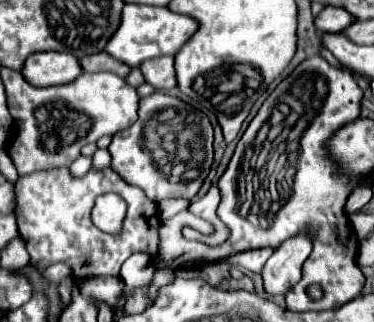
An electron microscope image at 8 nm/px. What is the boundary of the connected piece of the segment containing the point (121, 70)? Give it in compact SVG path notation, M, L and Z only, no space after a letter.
M106 51L90 55L90 57L84 57L80 63L82 63L84 71L112 71L112 73L116 73L120 77L128 77L128 73L130 73L128 65L124 65L122 61L116 61Z

